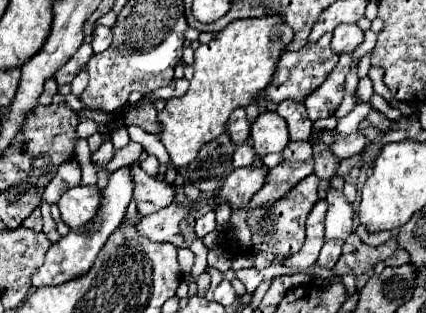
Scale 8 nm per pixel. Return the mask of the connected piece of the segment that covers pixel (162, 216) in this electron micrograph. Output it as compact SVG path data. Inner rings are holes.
M171 204L155 214L149 214L139 220L139 232L141 236L153 240L153 242L171 242L177 248L183 248L183 236L179 230L181 220L185 220L193 208L199 204Z

